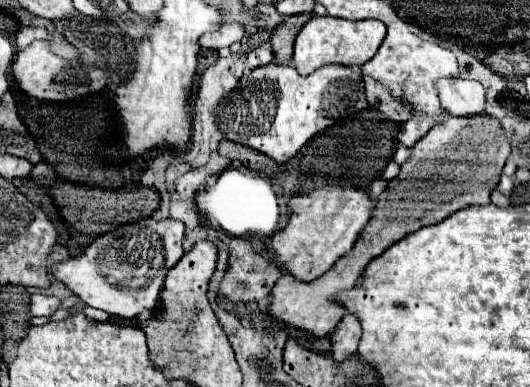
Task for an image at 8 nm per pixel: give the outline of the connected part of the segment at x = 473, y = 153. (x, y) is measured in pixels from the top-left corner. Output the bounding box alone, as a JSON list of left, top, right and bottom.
[269,113,511,337]

